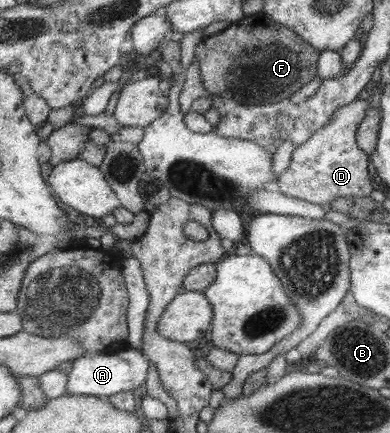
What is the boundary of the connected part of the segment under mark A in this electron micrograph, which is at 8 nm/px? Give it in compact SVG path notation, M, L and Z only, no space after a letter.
M131 346L121 352L83 354L73 362L73 369L68 374L66 392L68 395L113 396L120 392L134 391L145 384L151 361Z

